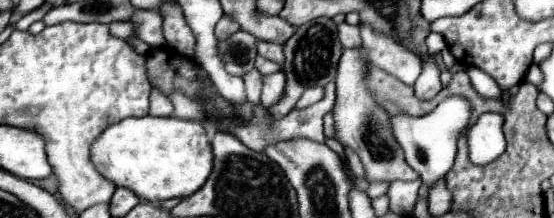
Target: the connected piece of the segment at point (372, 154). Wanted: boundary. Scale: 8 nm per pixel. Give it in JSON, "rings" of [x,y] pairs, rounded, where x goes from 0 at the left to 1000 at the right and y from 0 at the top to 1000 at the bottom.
{"rings":[[[639,216],[621,225],[614,289],[610,289],[610,344],[606,344],[606,482],[603,482],[603,555],[606,555],[606,638],[617,665],[635,674],[664,803],[664,830],[744,830],[755,821],[751,784],[736,766],[729,729],[729,693],[722,693],[722,665],[715,656],[715,628],[708,619],[708,564],[704,528],[686,491],[664,417],[664,243],[661,225]]]}

